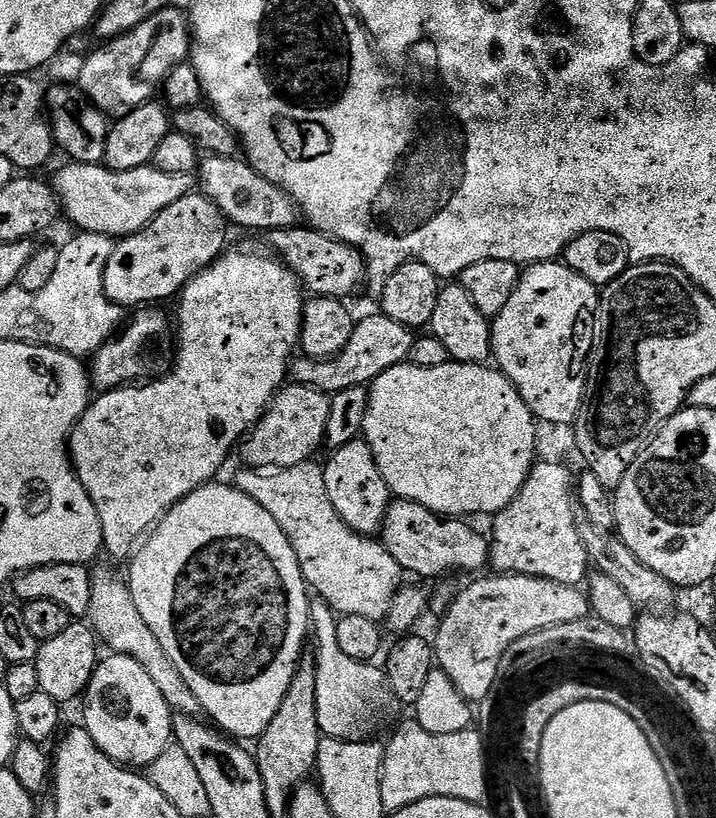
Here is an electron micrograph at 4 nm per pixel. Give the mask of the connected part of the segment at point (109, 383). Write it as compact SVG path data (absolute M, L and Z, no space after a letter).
M144 306L131 313L132 321L125 323L105 342L90 360L90 384L100 392L135 385L159 378L169 371L174 360L174 324L160 306Z

